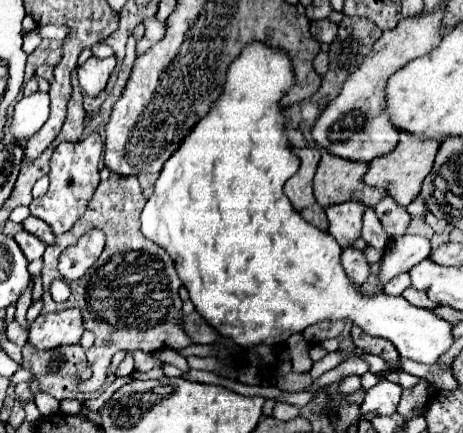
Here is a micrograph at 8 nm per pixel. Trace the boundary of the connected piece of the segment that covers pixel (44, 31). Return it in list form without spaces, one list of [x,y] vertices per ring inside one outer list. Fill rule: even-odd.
[[[38,26],[42,38],[50,38],[50,40],[64,40],[64,36],[68,34],[68,30],[64,26]]]

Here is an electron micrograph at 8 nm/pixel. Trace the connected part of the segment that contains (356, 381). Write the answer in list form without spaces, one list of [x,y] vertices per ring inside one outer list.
[[[348,376],[348,378],[344,378],[340,384],[338,384],[338,390],[344,394],[344,396],[350,396],[350,394],[354,394],[356,390],[360,390],[362,386],[360,386],[360,378],[358,376]]]

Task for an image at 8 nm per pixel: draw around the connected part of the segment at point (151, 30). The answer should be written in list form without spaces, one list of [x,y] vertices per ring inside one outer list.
[[[146,18],[144,20],[144,26],[146,26],[146,34],[144,38],[136,44],[136,54],[144,54],[148,48],[152,48],[156,42],[160,42],[164,38],[164,32],[166,32],[166,24],[160,22],[158,18]]]

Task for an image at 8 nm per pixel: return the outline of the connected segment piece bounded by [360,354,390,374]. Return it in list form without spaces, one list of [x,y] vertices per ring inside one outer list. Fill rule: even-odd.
[[[367,354],[360,358],[362,358],[363,360],[366,360],[366,362],[368,362],[368,364],[371,367],[371,372],[373,374],[385,372],[390,369],[390,366],[382,358],[375,356],[373,354]]]

